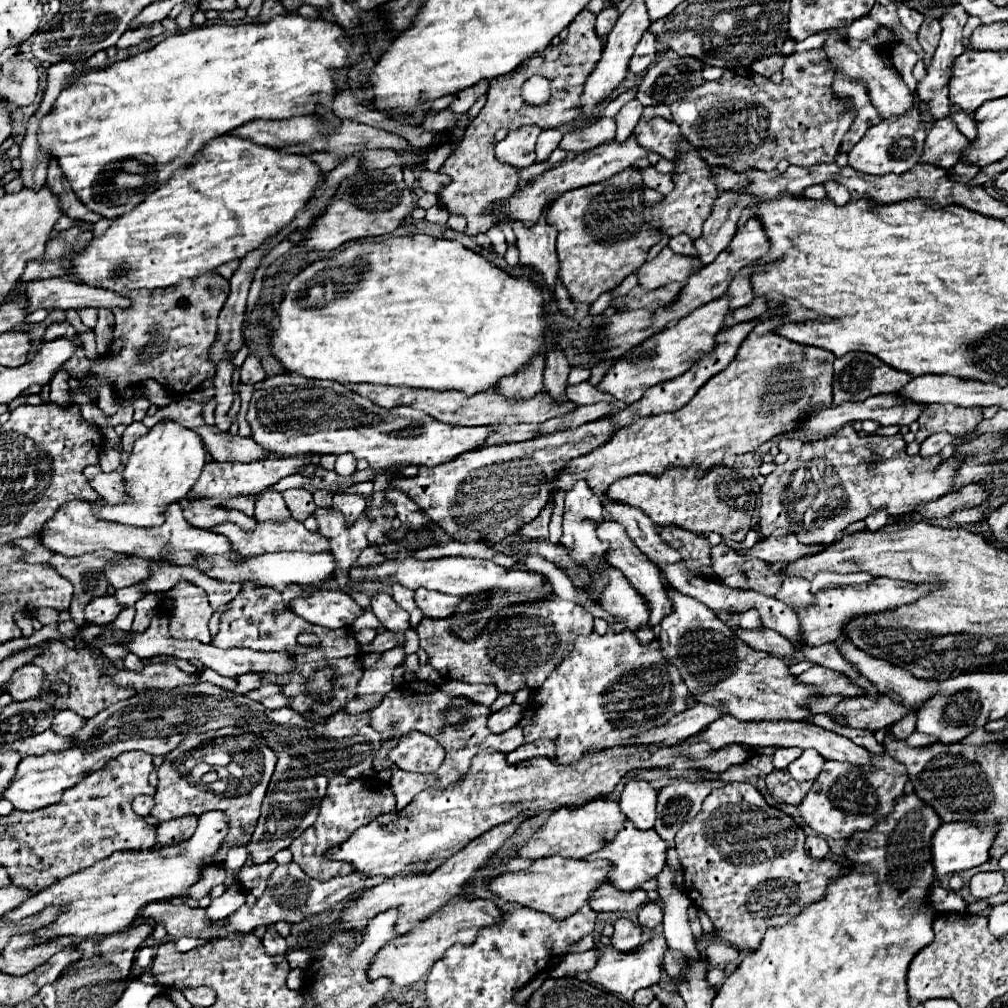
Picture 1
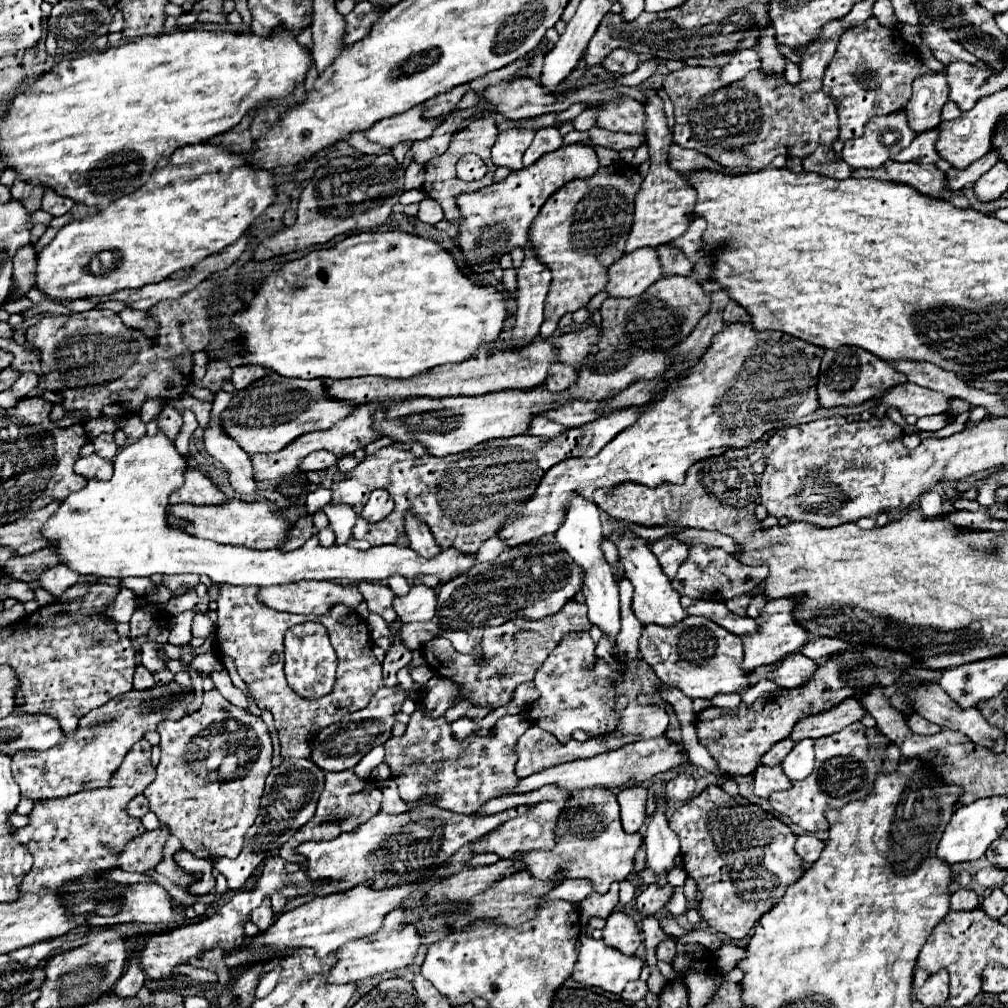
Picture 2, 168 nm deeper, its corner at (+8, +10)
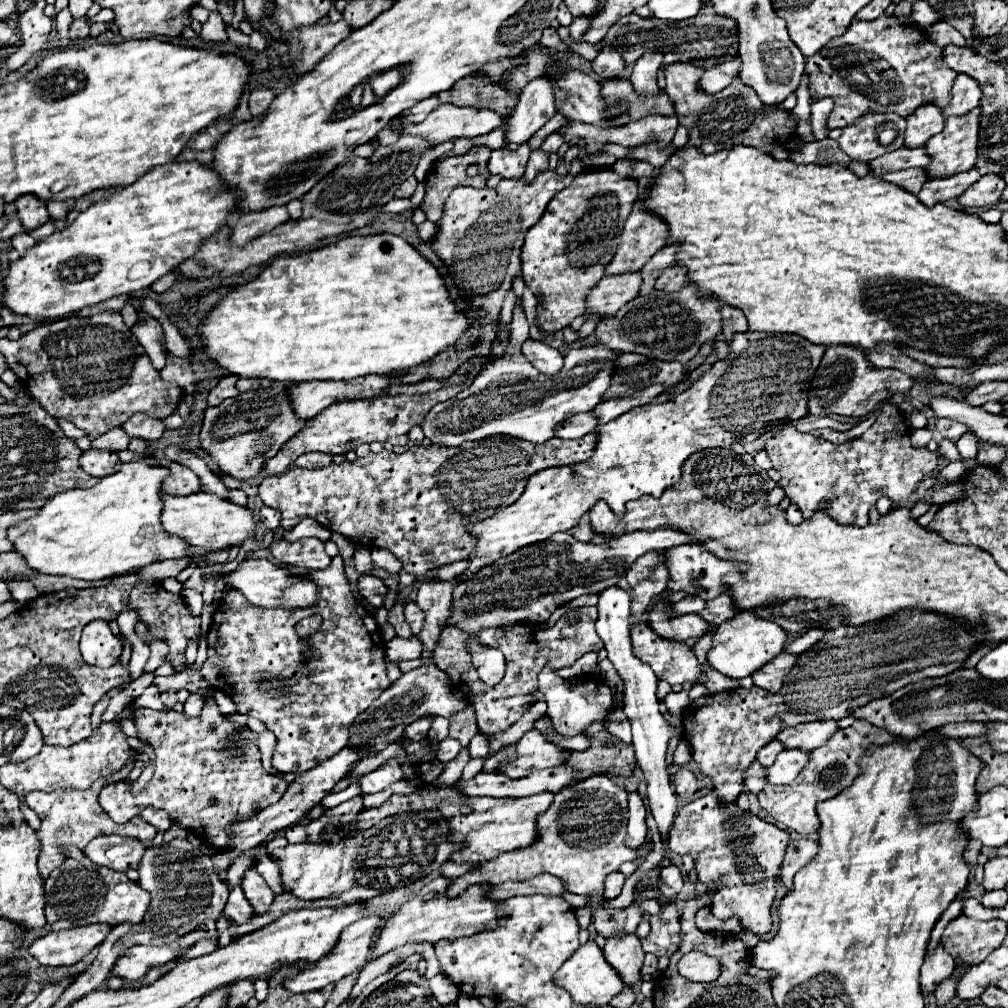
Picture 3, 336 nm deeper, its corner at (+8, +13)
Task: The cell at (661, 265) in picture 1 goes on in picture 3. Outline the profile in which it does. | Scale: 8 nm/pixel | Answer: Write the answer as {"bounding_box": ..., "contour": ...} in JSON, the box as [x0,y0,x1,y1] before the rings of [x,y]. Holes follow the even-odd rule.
{"bounding_box":[587,272,641,318],"contour":[[[641,272],[603,276],[587,296],[587,312],[593,312],[601,318],[615,316],[623,304],[627,304],[639,294],[641,284]]]}

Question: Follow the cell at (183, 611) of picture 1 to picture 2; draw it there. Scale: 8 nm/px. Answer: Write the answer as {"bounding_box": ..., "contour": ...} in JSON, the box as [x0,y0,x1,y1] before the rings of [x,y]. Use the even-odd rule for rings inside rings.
{"bounding_box":[193,615,213,637],"contour":[[[195,615],[193,619],[193,637],[209,637],[213,623],[207,615]]]}

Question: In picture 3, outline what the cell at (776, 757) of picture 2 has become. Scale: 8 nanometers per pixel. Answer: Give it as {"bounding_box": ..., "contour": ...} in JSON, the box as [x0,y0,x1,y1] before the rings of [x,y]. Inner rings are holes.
{"bounding_box":[757,740,783,766],"contour":[[[773,740],[771,744],[767,744],[765,748],[759,750],[757,760],[759,760],[763,766],[771,766],[771,764],[775,762],[775,756],[777,756],[781,750],[783,750],[783,744],[779,744],[777,740]]]}

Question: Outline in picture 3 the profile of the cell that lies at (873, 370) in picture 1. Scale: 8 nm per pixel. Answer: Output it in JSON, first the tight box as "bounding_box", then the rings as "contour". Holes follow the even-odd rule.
{"bounding_box":[809,344,913,416],"contour":[[[835,344],[827,346],[825,356],[815,372],[811,390],[809,390],[809,414],[813,416],[827,416],[827,414],[841,414],[841,416],[865,416],[875,408],[877,402],[897,394],[909,392],[913,380],[895,368],[877,368],[873,366],[861,348]]]}

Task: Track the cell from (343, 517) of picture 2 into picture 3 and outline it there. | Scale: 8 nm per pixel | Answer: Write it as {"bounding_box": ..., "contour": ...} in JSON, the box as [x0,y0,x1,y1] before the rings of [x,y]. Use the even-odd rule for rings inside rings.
{"bounding_box":[201,555,391,774],"contour":[[[337,555],[333,558],[331,566],[325,570],[317,570],[315,574],[309,572],[307,578],[315,580],[319,586],[319,602],[311,608],[277,608],[265,610],[247,602],[241,592],[227,590],[221,598],[213,614],[211,628],[207,632],[207,662],[201,668],[203,678],[209,682],[211,688],[223,690],[231,696],[237,704],[237,712],[255,716],[267,724],[267,728],[277,736],[277,748],[273,754],[273,766],[279,772],[295,772],[303,774],[325,760],[329,760],[335,752],[345,748],[349,732],[347,728],[353,724],[357,714],[367,710],[375,698],[391,684],[385,672],[385,642],[381,638],[381,630],[375,622],[375,616],[365,610],[353,596],[349,588],[349,580],[343,570],[343,558]],[[319,614],[323,624],[317,632],[311,634],[313,656],[309,664],[301,664],[301,642],[295,634],[297,620],[305,616]]]}

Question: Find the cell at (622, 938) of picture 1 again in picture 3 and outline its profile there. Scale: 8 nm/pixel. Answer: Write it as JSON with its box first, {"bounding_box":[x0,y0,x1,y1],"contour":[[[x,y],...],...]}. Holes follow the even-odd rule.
{"bounding_box":[603,934,643,986],"contour":[[[635,934],[607,938],[603,954],[607,962],[611,962],[611,966],[621,974],[627,986],[633,986],[641,978],[639,970],[643,964],[643,948]]]}

